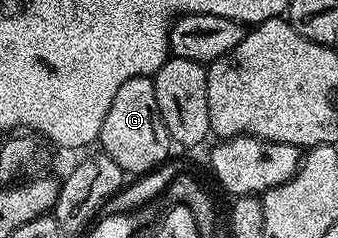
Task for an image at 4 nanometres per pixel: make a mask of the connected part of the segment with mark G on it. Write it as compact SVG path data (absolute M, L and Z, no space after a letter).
M152 77L126 79L126 83L118 87L118 95L114 95L110 111L106 111L98 145L102 152L114 159L114 163L118 163L118 167L122 167L128 175L149 173L169 160L170 138L160 118Z

